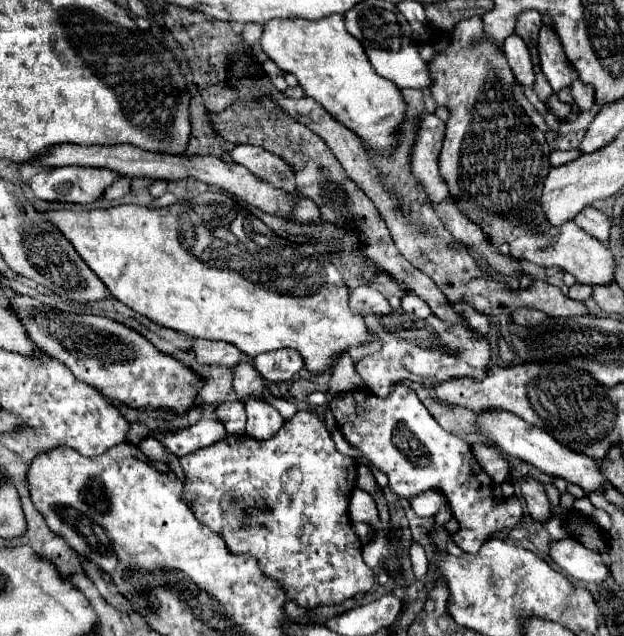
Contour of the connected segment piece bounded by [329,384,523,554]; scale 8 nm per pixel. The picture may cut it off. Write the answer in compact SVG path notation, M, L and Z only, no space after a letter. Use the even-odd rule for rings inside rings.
M407 384L391 386L389 396L381 398L365 390L349 390L337 394L329 402L339 432L345 440L389 478L395 494L411 500L413 496L433 488L447 496L449 508L461 530L453 534L455 544L469 554L477 554L491 534L515 528L523 516L517 498L497 500L491 494L491 478L477 466L471 448L461 438L445 432Z

